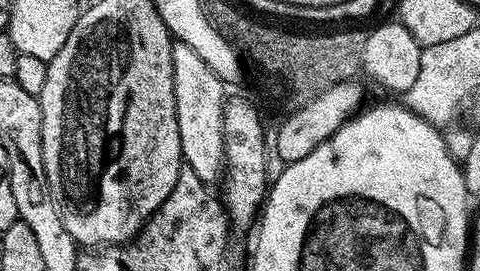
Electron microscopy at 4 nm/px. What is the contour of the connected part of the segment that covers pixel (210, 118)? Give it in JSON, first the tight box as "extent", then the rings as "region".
{"extent":[171,43,227,186],"region":[[[174,43],[171,50],[175,114],[179,122],[179,142],[182,161],[210,186],[222,179],[225,171],[225,143],[223,142],[223,110],[227,99],[227,85],[191,50],[191,46]]]}

